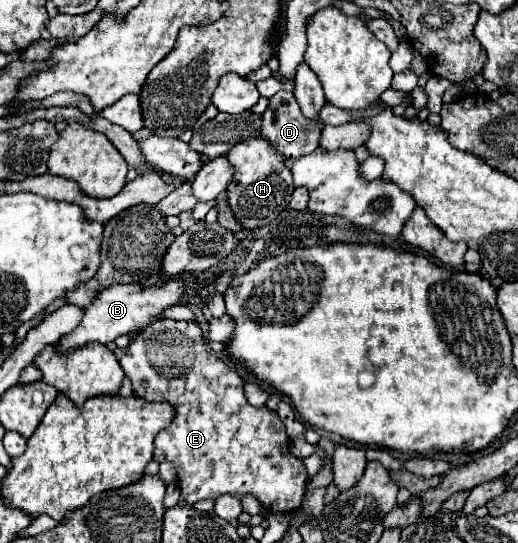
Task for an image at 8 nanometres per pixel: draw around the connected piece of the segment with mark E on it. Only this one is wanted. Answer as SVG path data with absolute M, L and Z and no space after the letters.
M160 319L148 329L142 329L132 337L126 347L120 365L126 377L132 381L134 395L146 401L168 401L176 417L172 423L162 429L154 439L154 461L170 461L176 467L178 487L182 499L188 505L194 505L200 499L218 499L224 493L242 497L244 493L254 495L268 511L274 513L292 513L298 511L304 503L308 473L300 459L296 459L288 449L288 435L280 417L272 411L252 407L244 397L244 381L240 375L230 369L216 353L210 351L202 329L198 323Z

